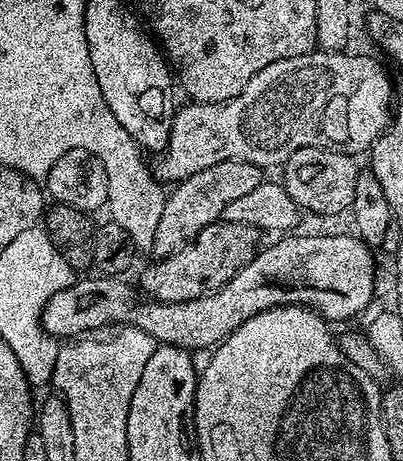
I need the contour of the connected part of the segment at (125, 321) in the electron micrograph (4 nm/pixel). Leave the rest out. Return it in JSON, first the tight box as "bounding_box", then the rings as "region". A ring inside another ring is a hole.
{"bounding_box":[43,233,375,353],"region":[[[287,233],[279,239],[276,243],[271,243],[264,246],[262,249],[255,252],[255,256],[251,258],[246,265],[242,267],[232,279],[224,285],[221,289],[217,289],[208,295],[197,297],[193,301],[181,301],[180,303],[159,303],[155,299],[141,297],[140,292],[134,286],[131,287],[127,283],[122,283],[124,280],[119,277],[95,277],[99,279],[83,279],[80,281],[72,282],[70,287],[66,287],[60,292],[55,293],[44,307],[43,311],[43,327],[55,339],[59,341],[71,341],[76,337],[83,337],[86,331],[95,331],[98,327],[107,327],[110,323],[119,323],[118,325],[126,325],[128,327],[140,327],[145,329],[145,333],[149,333],[155,339],[156,344],[166,345],[168,347],[183,347],[186,351],[198,353],[198,351],[206,352],[208,349],[214,349],[223,342],[227,336],[232,335],[236,329],[245,321],[249,321],[249,317],[253,317],[262,311],[268,311],[274,307],[308,307],[311,311],[315,311],[321,318],[334,321],[334,319],[351,319],[354,315],[359,315],[371,303],[371,298],[375,295],[375,259],[373,256],[372,248],[368,247],[362,239],[356,237],[354,234],[348,235],[299,235],[300,233]]]}

